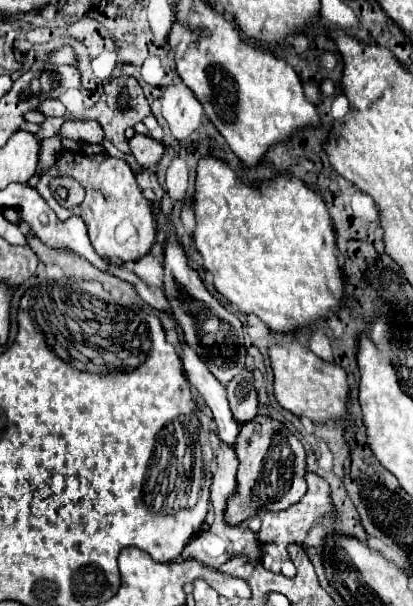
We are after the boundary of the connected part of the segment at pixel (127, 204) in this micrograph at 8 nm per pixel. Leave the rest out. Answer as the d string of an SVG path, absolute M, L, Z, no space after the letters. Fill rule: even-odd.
M63 152L57 158L55 166L41 176L37 190L57 212L59 218L79 214L85 220L91 244L101 258L119 258L123 262L135 262L149 254L155 244L157 224L153 218L151 202L143 196L135 174L125 160L115 160L109 156L87 156L85 152ZM57 174L67 174L85 188L87 194L79 206L65 208L61 204L63 186L55 190L49 186L49 178L57 178Z

